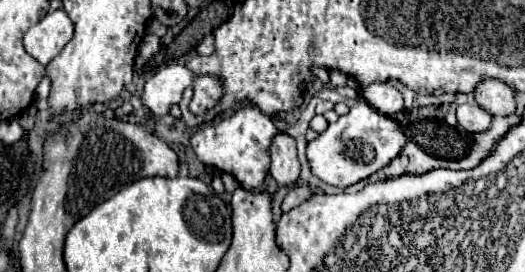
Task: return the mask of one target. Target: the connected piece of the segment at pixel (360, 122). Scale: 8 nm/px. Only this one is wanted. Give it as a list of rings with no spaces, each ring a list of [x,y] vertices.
[[[358,101],[358,105],[354,105],[348,115],[340,117],[336,123],[330,123],[326,131],[308,141],[306,157],[312,173],[318,179],[344,189],[382,169],[402,151],[406,141],[408,137],[394,119],[376,113],[376,109],[372,109],[366,101]]]

